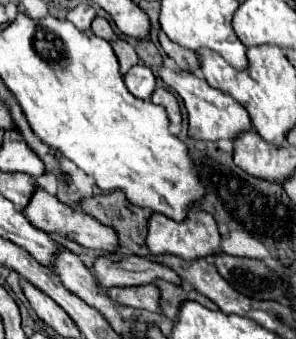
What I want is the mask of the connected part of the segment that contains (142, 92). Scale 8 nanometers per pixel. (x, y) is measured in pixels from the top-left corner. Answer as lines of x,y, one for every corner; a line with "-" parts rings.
136,64
128,70
128,74
124,76
126,88
136,96
136,98
150,98
154,86
156,86
156,76
154,72
146,66
146,64

